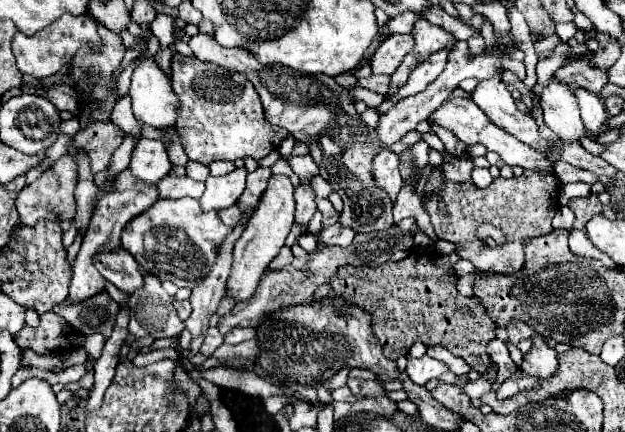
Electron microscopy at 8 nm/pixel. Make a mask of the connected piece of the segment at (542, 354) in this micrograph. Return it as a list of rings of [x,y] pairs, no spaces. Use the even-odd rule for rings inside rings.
[[[533,336],[531,338],[533,348],[529,354],[525,354],[521,370],[535,376],[535,378],[553,378],[553,374],[557,372],[557,352],[553,348],[549,348],[545,344],[545,340],[541,336]]]

